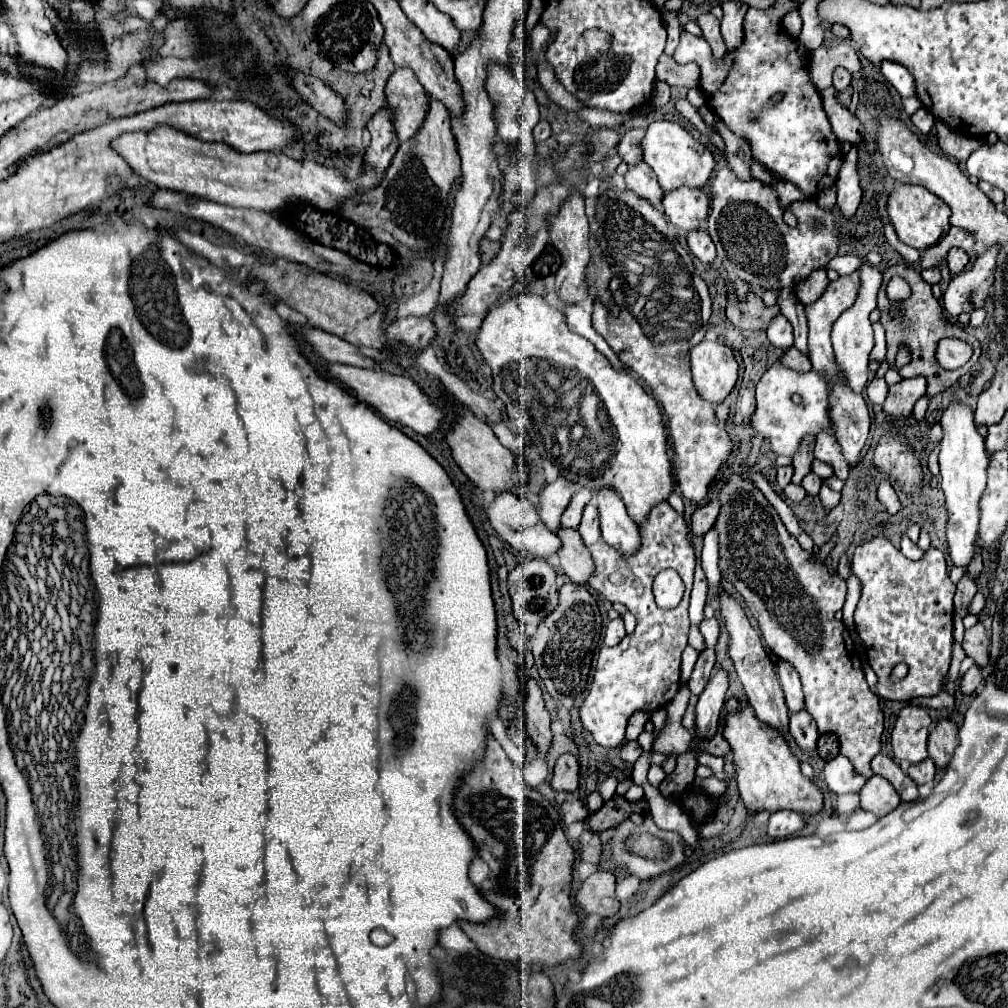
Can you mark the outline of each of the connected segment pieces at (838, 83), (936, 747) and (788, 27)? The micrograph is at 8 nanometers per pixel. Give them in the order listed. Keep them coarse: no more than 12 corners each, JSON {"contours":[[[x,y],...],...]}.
{"contours":[[[836,67],[832,85],[842,91],[850,85],[850,71]],[[942,719],[928,737],[936,769],[944,769],[958,745],[958,727]],[[798,10],[789,12],[782,25],[790,37],[796,38],[802,29]]]}

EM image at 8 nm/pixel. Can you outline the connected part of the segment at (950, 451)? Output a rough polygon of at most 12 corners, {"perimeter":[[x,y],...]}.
{"perimeter":[[974,411],[942,417],[940,475],[952,565],[976,553],[988,455]]}

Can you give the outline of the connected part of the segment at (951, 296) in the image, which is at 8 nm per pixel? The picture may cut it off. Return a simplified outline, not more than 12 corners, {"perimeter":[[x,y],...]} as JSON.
{"perimeter":[[1000,245],[988,247],[948,283],[950,317],[984,307],[994,289]]}

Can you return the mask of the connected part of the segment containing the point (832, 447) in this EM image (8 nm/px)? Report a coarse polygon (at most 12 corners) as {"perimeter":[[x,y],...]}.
{"perimeter":[[820,433],[814,457],[834,467],[834,475],[846,483],[848,463],[840,457],[838,441]]}

